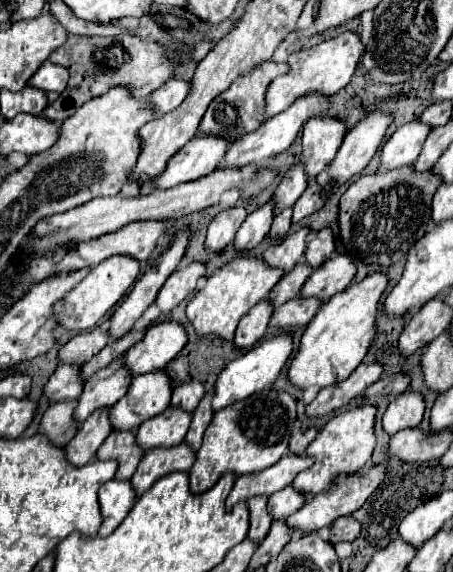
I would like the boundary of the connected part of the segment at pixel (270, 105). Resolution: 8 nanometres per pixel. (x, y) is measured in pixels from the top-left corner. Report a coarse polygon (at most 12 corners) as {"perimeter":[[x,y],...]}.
{"perimeter":[[343,32],[289,58],[267,88],[267,116],[307,90],[351,82],[365,44]]}

